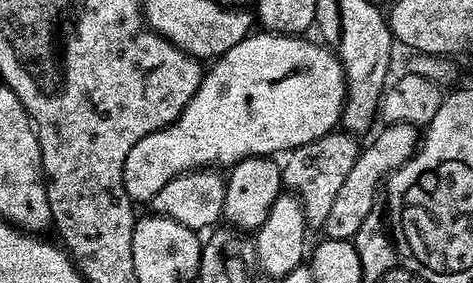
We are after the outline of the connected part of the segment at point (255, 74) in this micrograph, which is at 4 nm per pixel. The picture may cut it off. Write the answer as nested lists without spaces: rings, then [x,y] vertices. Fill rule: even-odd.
[[[256,31],[246,39],[242,39],[242,43],[234,43],[234,47],[230,47],[230,51],[226,51],[220,57],[215,58],[207,66],[198,91],[194,91],[194,99],[190,99],[190,103],[186,103],[180,118],[176,121],[171,121],[166,128],[146,135],[146,139],[138,139],[138,143],[134,143],[134,147],[130,147],[130,155],[126,155],[126,163],[124,164],[124,186],[128,192],[129,199],[134,203],[140,203],[140,201],[148,203],[151,202],[154,195],[158,195],[158,191],[162,191],[162,187],[166,187],[166,183],[170,183],[170,179],[174,179],[180,173],[188,173],[191,169],[221,167],[220,165],[231,167],[237,165],[244,157],[284,155],[293,149],[302,147],[302,143],[310,143],[322,135],[333,132],[341,124],[344,112],[344,94],[346,92],[344,68],[340,65],[340,60],[336,58],[336,54],[331,48],[325,47],[315,40],[313,40],[314,42],[307,41],[308,39],[304,35]]]

